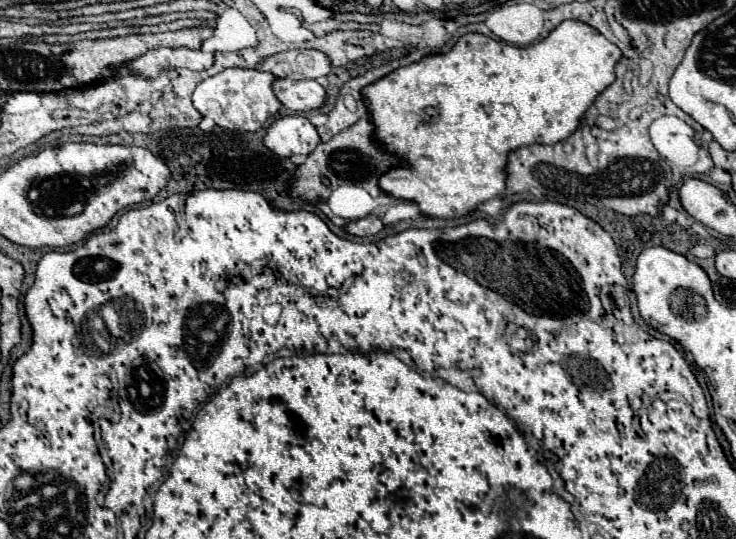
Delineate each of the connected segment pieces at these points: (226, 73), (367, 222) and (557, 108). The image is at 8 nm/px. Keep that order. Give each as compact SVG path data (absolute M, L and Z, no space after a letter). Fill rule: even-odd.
M224 69L222 73L198 83L192 95L194 107L200 115L210 117L218 127L230 131L258 131L282 107L272 93L272 73L256 69Z
M366 215L362 219L356 219L356 221L348 221L344 225L344 229L350 233L350 235L356 235L356 237L368 237L368 235L376 235L380 229L382 229L382 221L376 217L376 215Z
M562 21L548 37L544 37L542 41L538 41L538 43L532 43L532 45L526 45L526 47L516 47L516 45L510 45L510 43L504 43L504 41L496 41L496 39L492 39L492 37L486 37L486 35L480 35L480 33L466 33L466 35L462 35L458 41L456 41L456 45L448 51L448 53L438 53L438 55L428 55L428 57L424 57L422 61L418 61L418 63L412 63L412 65L406 65L406 67L398 67L396 71L392 71L392 73L388 73L386 77L382 77L382 79L378 79L378 81L374 81L374 83L370 83L370 85L366 85L360 93L362 93L362 101L364 101L364 105L366 105L366 109L368 109L368 113L370 113L370 123L374 125L374 135L376 135L376 139L382 143L382 147L384 147L384 151L388 151L394 159L404 159L406 161L406 165L400 165L400 167L390 167L386 173L382 173L380 177L378 177L378 187L386 193L386 195L390 195L390 197L398 197L398 199L404 199L404 201L410 201L410 203L414 203L414 205L418 205L420 207L420 211L424 213L424 215L428 215L428 217L438 217L438 219L458 219L458 217L462 217L462 215L466 215L468 211L472 211L472 209L476 209L480 203L484 203L484 201L488 201L488 199L492 199L492 197L496 197L496 195L500 195L502 191L504 191L504 163L506 163L506 155L508 155L508 151L512 151L512 149L518 149L518 147L522 147L522 145L532 145L535 143L541 144L554 144L558 143L558 141L564 141L578 125L580 125L580 119L582 119L582 115L584 115L584 111L594 103L594 99L596 99L596 95L598 93L602 93L604 91L604 87L608 87L612 81L614 81L614 65L618 63L618 59L622 57L622 51L614 45L614 43L610 43L604 35L600 35L594 27L590 27L590 25L586 25L586 23L580 23L580 21ZM420 111L422 111L422 115L426 117L426 125L432 125L432 123L436 123L436 125L432 125L432 127L420 127L420 123L416 123L416 119L420 119Z

